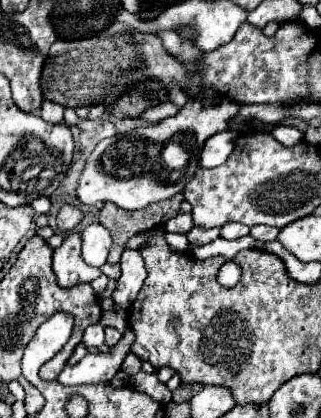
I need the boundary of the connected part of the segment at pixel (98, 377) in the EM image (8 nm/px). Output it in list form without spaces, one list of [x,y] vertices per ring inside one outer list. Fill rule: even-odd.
[[[126,328],[122,334],[122,340],[108,354],[88,352],[78,364],[68,364],[60,372],[58,380],[66,386],[98,384],[98,382],[112,380],[116,376],[116,372],[120,370],[124,356],[130,352],[132,342],[134,342],[134,332],[130,328]]]

